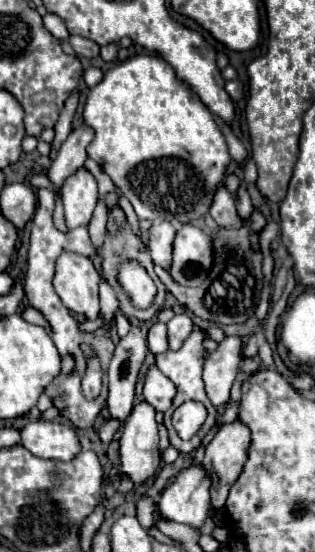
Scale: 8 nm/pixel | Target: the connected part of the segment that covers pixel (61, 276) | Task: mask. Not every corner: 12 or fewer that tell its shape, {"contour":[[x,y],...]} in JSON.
{"contour":[[86,256],[58,258],[54,288],[68,310],[100,312],[100,276]]}

